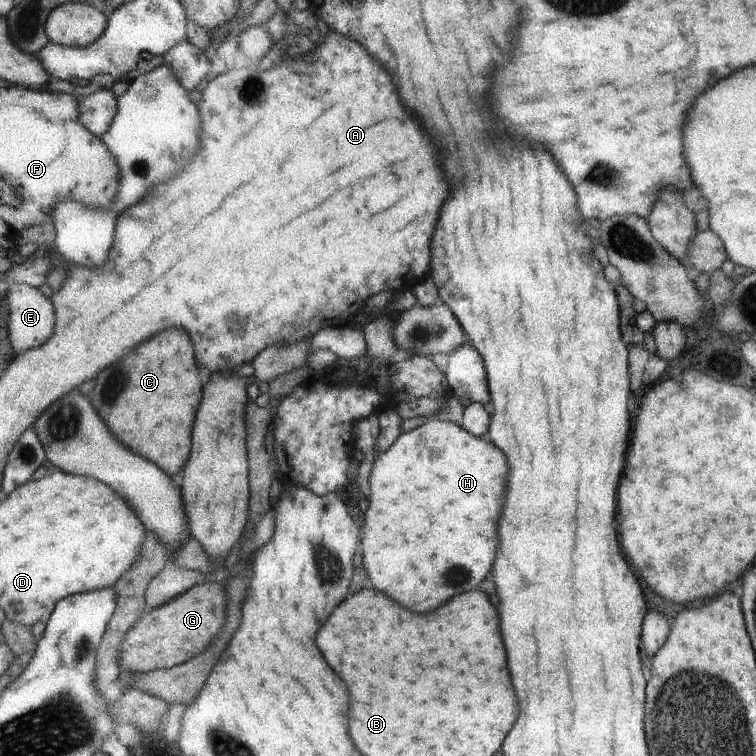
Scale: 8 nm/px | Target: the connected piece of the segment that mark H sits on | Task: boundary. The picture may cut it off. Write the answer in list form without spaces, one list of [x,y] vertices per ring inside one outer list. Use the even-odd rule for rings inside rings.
[[[433,419],[422,423],[420,427],[415,427],[412,431],[401,434],[397,442],[387,451],[384,452],[374,464],[372,468],[371,483],[371,508],[365,514],[365,536],[363,536],[363,556],[365,556],[365,566],[371,574],[371,582],[375,588],[379,588],[381,592],[387,592],[389,596],[395,596],[395,600],[399,600],[399,604],[403,604],[405,608],[411,608],[413,612],[433,612],[437,610],[441,604],[449,602],[451,598],[455,598],[457,594],[463,594],[467,590],[479,590],[483,580],[491,574],[495,558],[497,558],[497,550],[499,550],[499,530],[497,530],[497,522],[501,518],[503,512],[503,504],[507,498],[507,478],[509,478],[509,464],[507,464],[507,456],[491,442],[485,442],[483,438],[473,436],[471,432],[467,432],[466,428],[458,426],[448,420]]]

